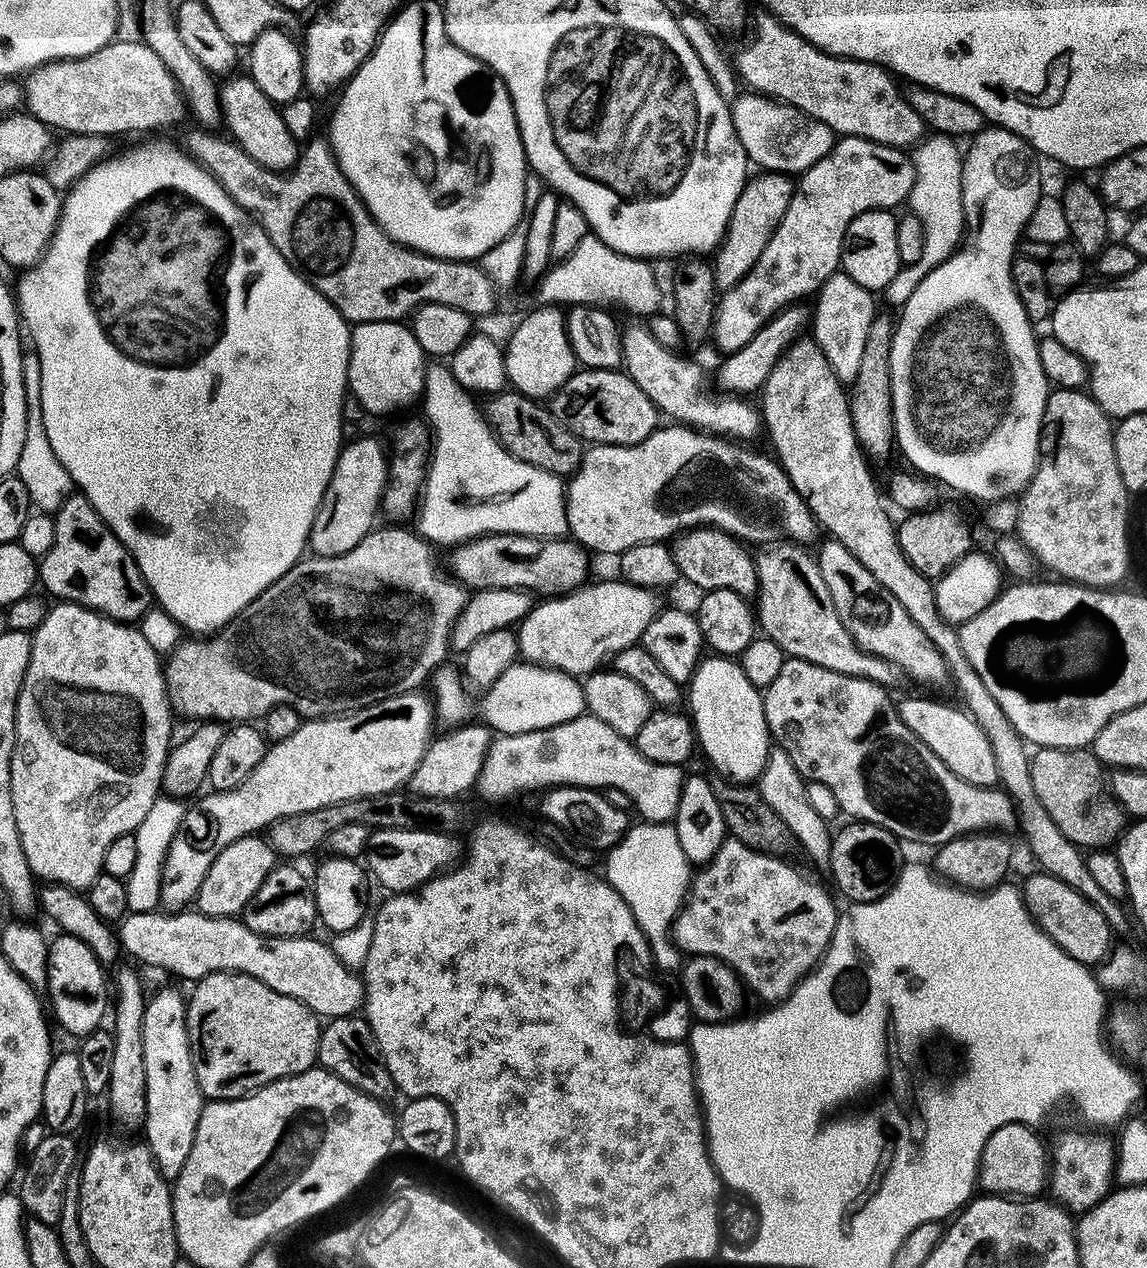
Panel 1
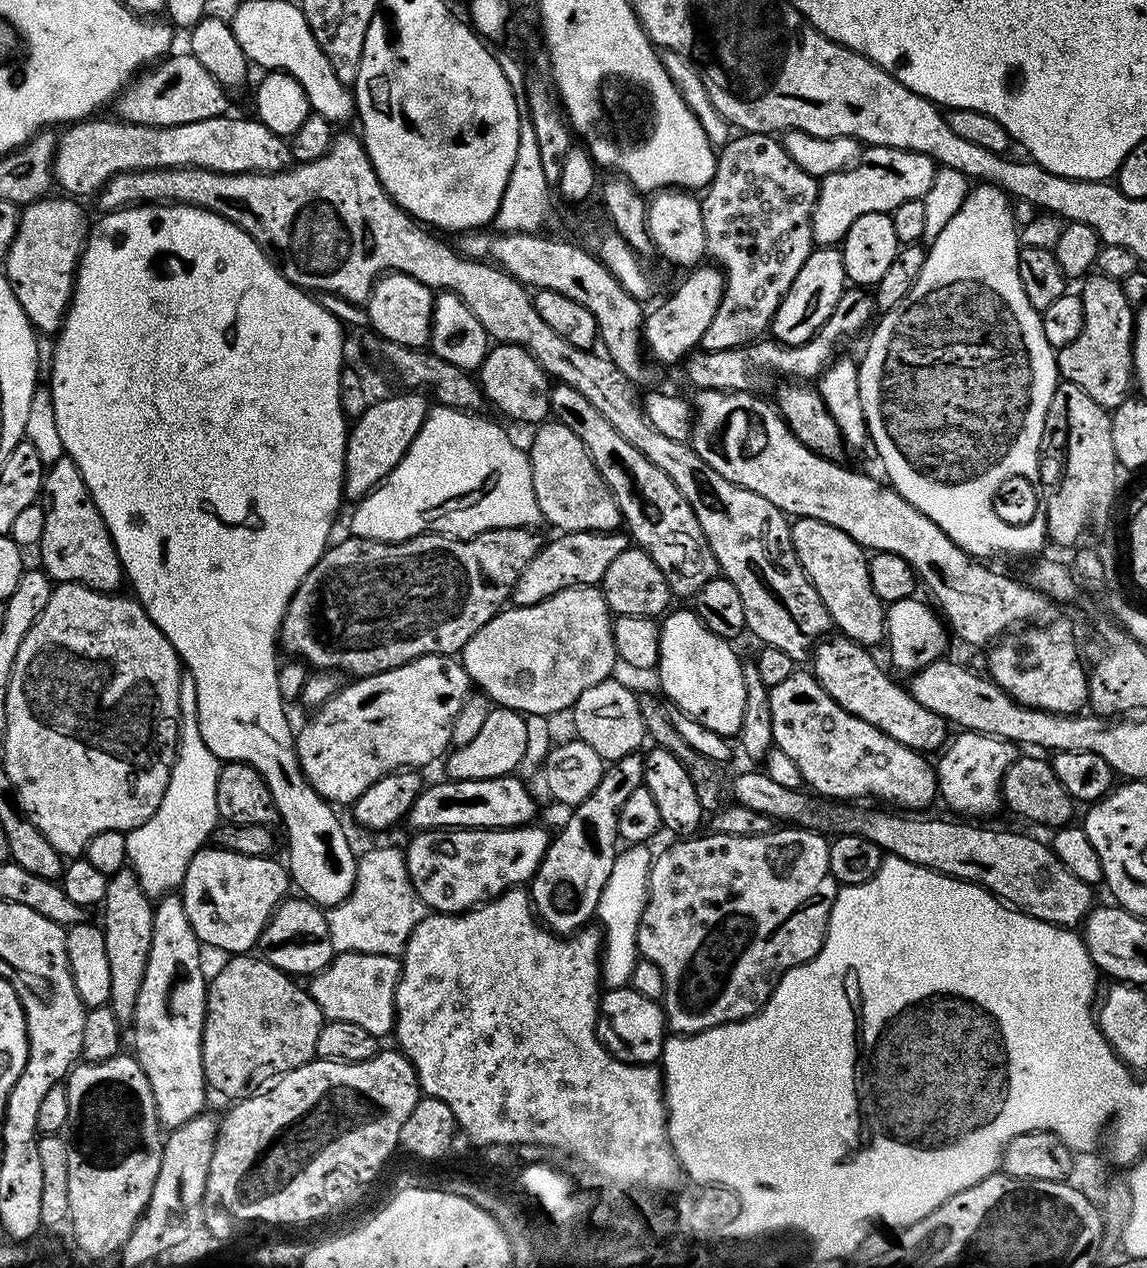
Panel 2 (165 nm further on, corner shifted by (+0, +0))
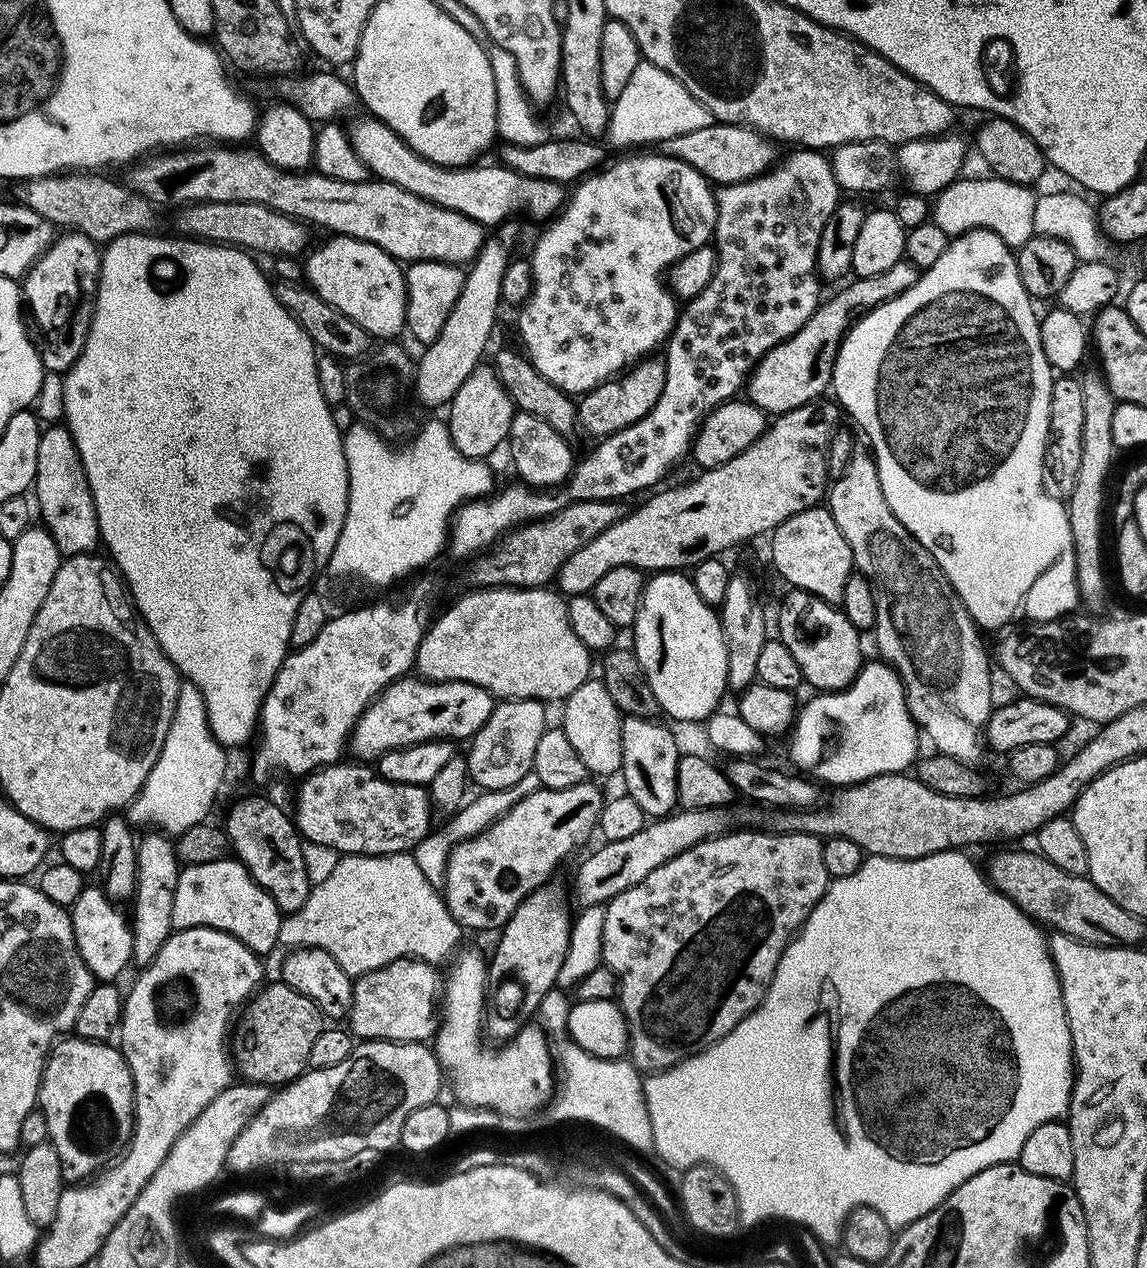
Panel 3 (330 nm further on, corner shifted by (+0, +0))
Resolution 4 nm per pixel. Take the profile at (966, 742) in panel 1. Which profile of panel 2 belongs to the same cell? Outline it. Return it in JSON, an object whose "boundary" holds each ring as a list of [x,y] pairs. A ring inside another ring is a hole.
{"boundary":[[[836,634],[816,645],[810,657],[810,671],[822,690],[826,690],[842,710],[862,718],[862,722],[870,722],[870,726],[902,742],[902,746],[921,754],[943,749],[950,736],[945,720],[934,714],[934,710],[926,710],[926,706],[919,704],[903,683],[895,684],[868,652],[871,651],[865,645]]]}

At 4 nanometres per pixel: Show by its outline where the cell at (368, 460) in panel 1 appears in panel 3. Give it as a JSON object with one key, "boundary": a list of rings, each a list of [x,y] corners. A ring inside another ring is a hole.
{"boundary":[[[505,222],[495,229],[496,232],[487,237],[486,243],[472,261],[464,277],[462,294],[458,294],[458,302],[454,302],[454,310],[450,310],[450,318],[446,318],[446,326],[442,326],[442,334],[433,344],[427,345],[424,352],[418,356],[418,363],[414,368],[414,396],[420,399],[428,408],[443,409],[458,394],[462,382],[474,374],[476,368],[481,367],[484,351],[488,348],[488,339],[492,336],[492,331],[496,328],[496,315],[502,309],[502,274],[506,274],[510,261],[513,259],[512,247],[516,244],[516,239],[520,236],[520,228],[516,222]]]}

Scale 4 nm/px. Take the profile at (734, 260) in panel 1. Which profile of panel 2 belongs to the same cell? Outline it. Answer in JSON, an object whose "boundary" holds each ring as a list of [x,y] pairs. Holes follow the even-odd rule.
{"boundary":[[[715,263],[693,267],[689,272],[692,273],[677,286],[672,296],[666,297],[653,312],[649,311],[644,321],[643,343],[651,359],[653,356],[660,364],[679,365],[699,345],[706,334],[706,326],[710,326],[714,314],[718,314],[718,302],[722,302],[724,274]]]}

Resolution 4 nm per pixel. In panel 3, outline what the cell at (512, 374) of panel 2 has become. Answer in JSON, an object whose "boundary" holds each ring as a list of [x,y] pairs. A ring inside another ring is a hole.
{"boundary":[[[481,366],[462,382],[458,394],[447,405],[446,423],[448,433],[454,442],[454,446],[463,456],[469,456],[471,460],[488,458],[488,455],[496,447],[503,445],[508,438],[510,422],[514,415],[514,405],[510,394],[502,386],[495,367]]]}

